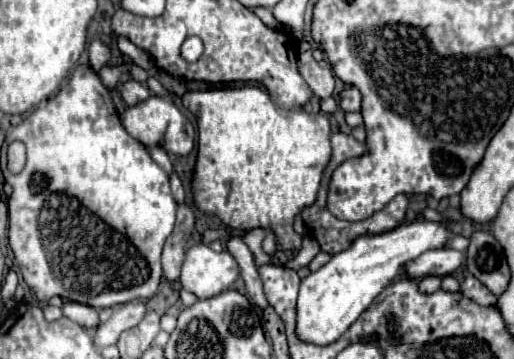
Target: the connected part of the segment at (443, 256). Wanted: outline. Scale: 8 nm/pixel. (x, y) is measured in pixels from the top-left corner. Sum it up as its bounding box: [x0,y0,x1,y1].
[406,248,464,278]

